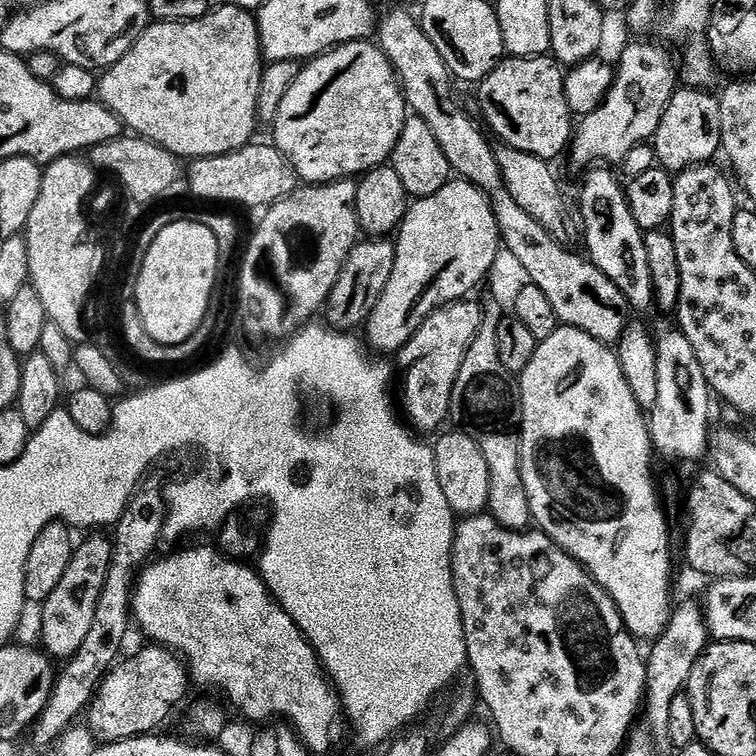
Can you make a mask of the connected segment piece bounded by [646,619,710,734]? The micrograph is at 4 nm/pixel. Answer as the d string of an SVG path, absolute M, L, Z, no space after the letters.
M677 619L664 633L659 643L655 645L657 648L653 650L652 657L649 655L646 660L648 683L652 686L652 712L646 716L646 728L653 734L667 733L671 703L687 689L688 679L693 679L696 663L704 655L710 643L707 623L700 622L700 625L691 632L687 622L679 620Z

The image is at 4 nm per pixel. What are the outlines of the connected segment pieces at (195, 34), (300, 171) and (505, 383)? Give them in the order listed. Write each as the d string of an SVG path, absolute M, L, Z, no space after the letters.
M228 2L223 6L212 9L197 20L183 22L152 22L147 30L134 42L134 46L126 53L113 68L107 69L98 80L98 100L115 114L125 125L128 124L135 135L159 144L168 152L173 152L178 158L199 158L210 156L229 155L253 143L260 115L260 81L266 71L265 61L262 59L260 46L260 26L257 17L247 8L238 8L235 3Z
M355 40L352 44L342 44L340 47L332 49L331 52L325 52L324 55L316 57L315 60L305 63L301 67L298 78L292 81L291 86L286 90L286 94L278 106L278 114L274 121L274 127L276 127L274 145L292 164L292 168L305 185L332 184L335 180L359 178L364 173L381 167L395 152L396 145L399 144L400 137L404 134L404 123L409 119L410 109L408 102L404 98L404 90L400 87L400 80L396 77L394 69L392 69L388 55L380 49L379 43L369 42L368 40Z
M481 334L468 348L452 395L451 415L476 440L490 470L490 515L504 528L522 532L533 523L532 507L523 482L520 394L513 373L504 365L497 337Z

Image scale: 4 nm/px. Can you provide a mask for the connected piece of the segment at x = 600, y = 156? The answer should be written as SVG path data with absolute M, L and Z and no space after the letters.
M660 42L632 44L620 56L620 69L614 72L612 87L598 110L579 121L574 132L574 152L580 164L605 160L608 166L620 166L629 155L647 145L656 135L664 111L678 88L678 60Z

